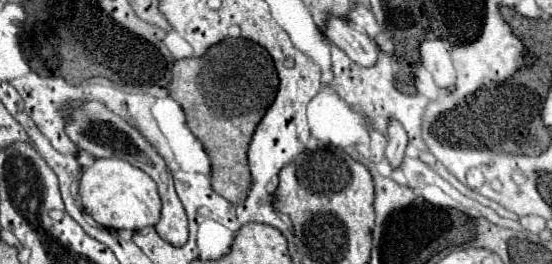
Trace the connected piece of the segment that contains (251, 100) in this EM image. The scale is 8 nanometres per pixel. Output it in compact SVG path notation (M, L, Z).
M241 37L225 39L203 57L181 59L173 65L173 81L167 87L169 95L185 109L189 129L197 133L197 139L211 157L213 191L231 203L243 203L249 193L247 147L255 127L275 101L277 87L279 77L271 55L261 45Z

